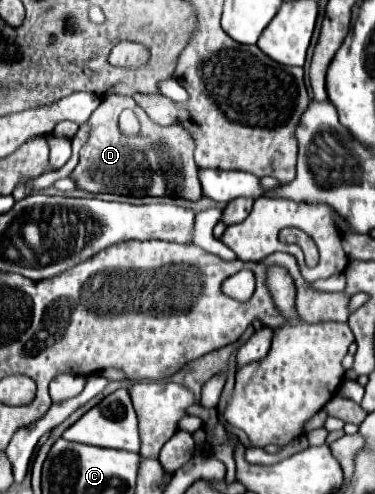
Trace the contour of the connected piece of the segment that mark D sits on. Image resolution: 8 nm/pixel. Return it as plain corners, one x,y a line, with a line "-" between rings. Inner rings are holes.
113,94
105,98
87,120
89,138
79,150
79,164
73,170
77,186
87,192
111,192
125,196
179,196
191,202
203,198
199,168
193,152
195,142
189,132
179,126
157,126
132,97
-
131,108
141,124
139,134
125,136
119,130
119,114

